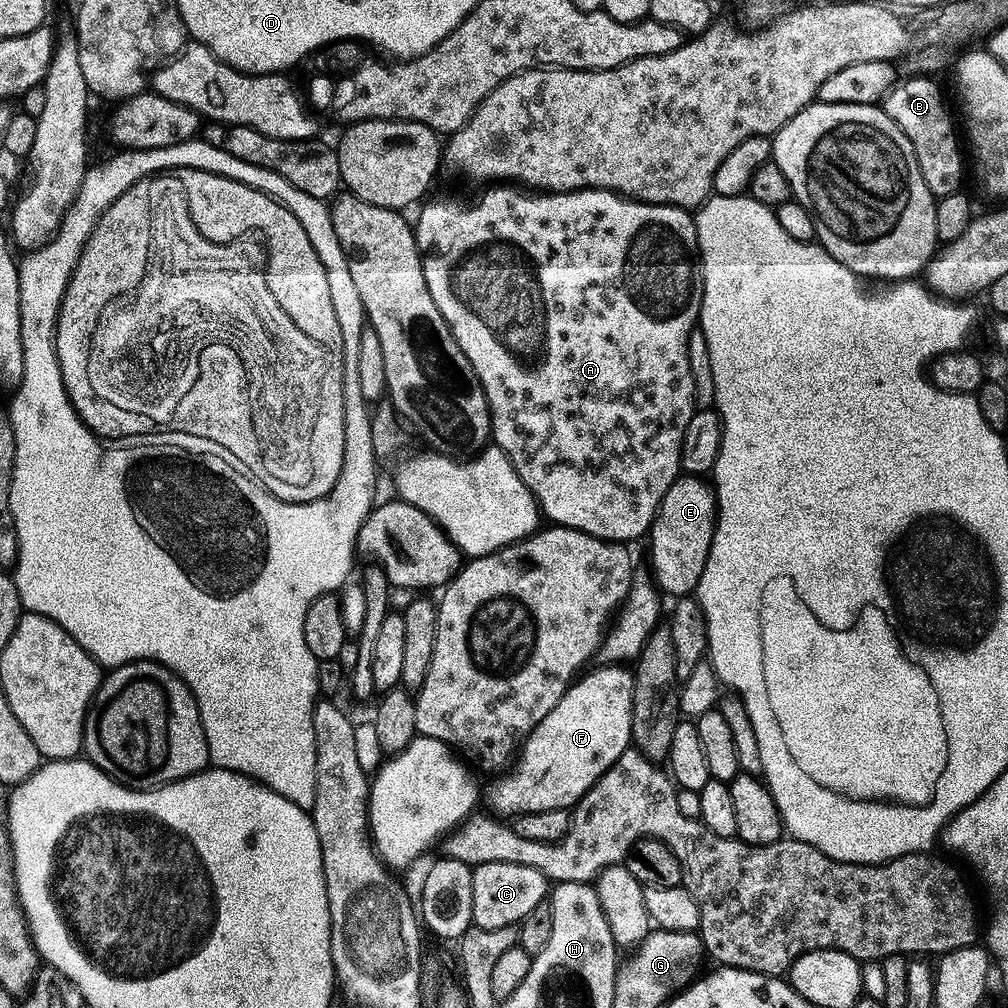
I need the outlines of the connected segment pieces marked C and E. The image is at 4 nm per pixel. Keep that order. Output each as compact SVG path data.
M494 862L474 871L473 925L482 930L502 930L519 926L540 904L550 896L550 881L530 866L510 866Z
M681 475L680 479L674 482L674 486L670 486L666 498L662 498L662 506L650 529L650 541L652 540L652 572L656 575L654 584L665 597L668 595L672 596L671 598L688 598L699 589L706 562L710 558L717 515L718 505L713 485L699 476Z

